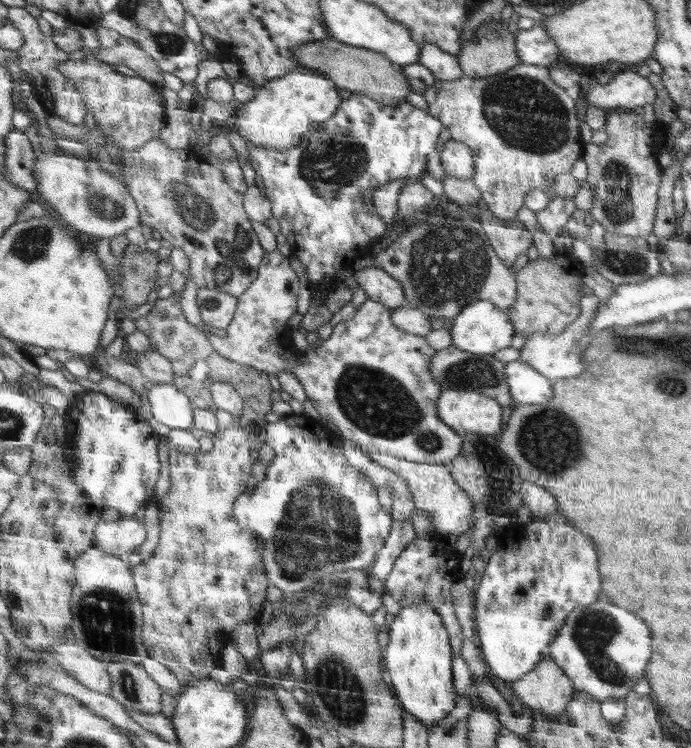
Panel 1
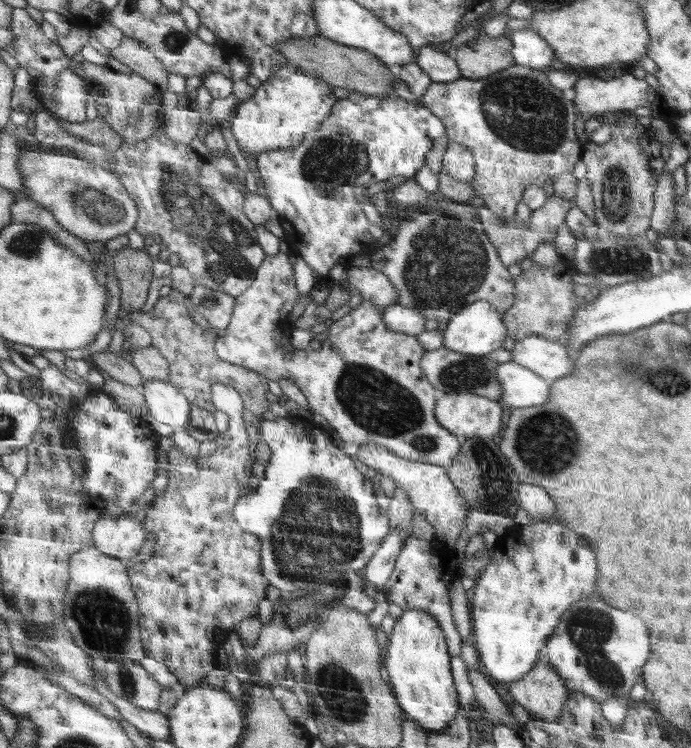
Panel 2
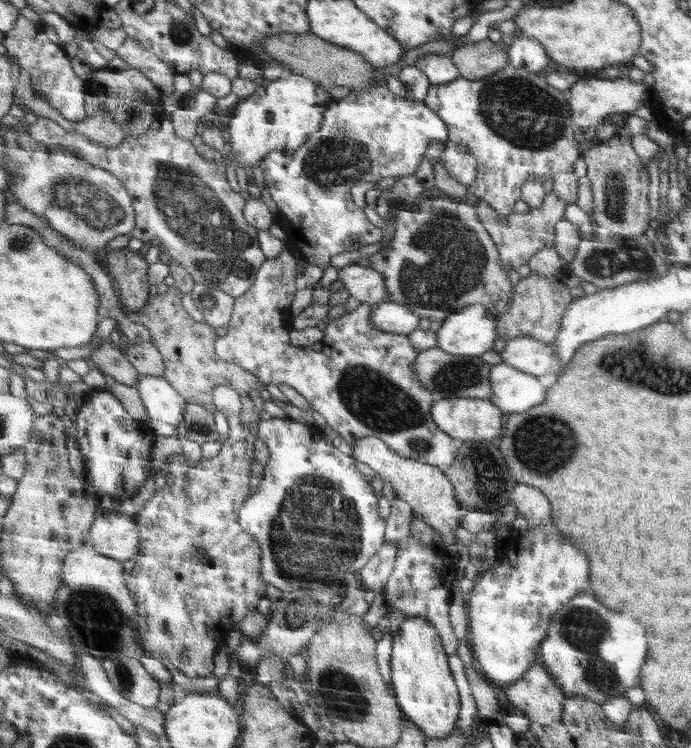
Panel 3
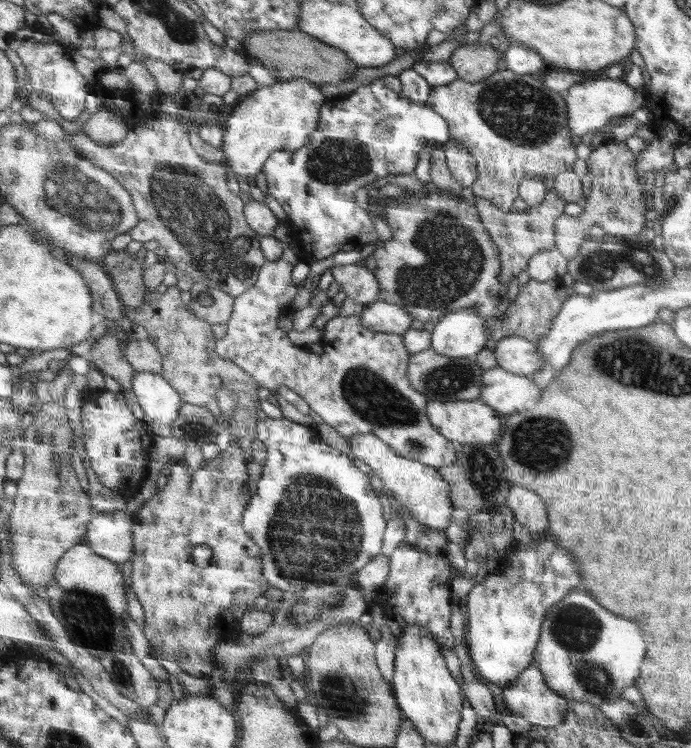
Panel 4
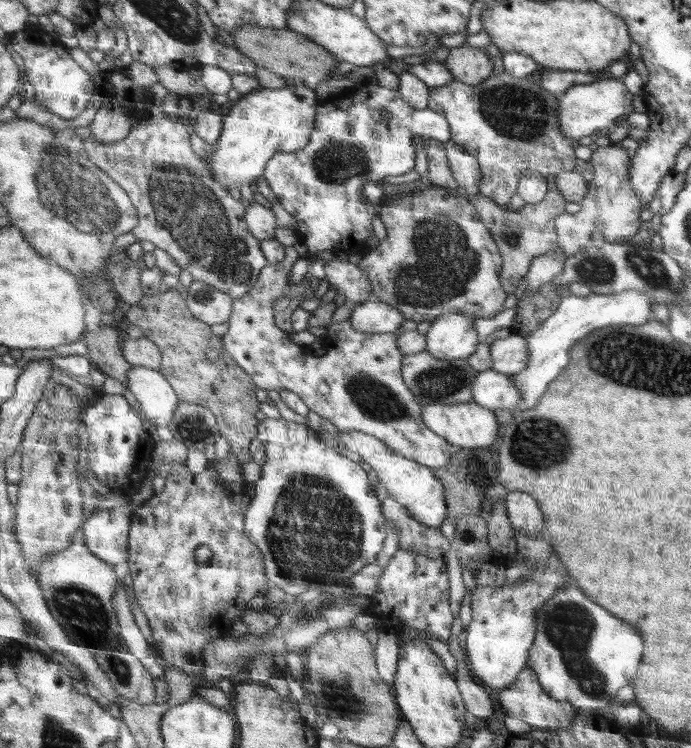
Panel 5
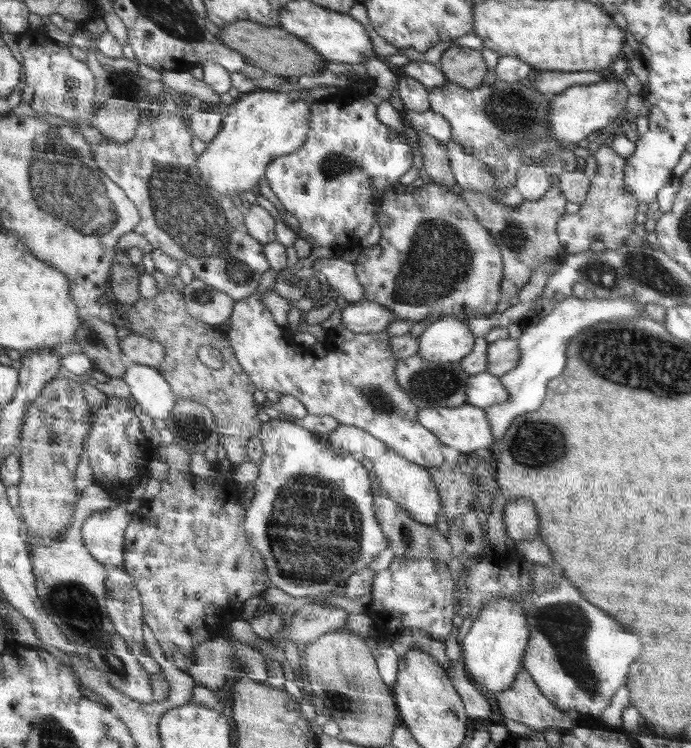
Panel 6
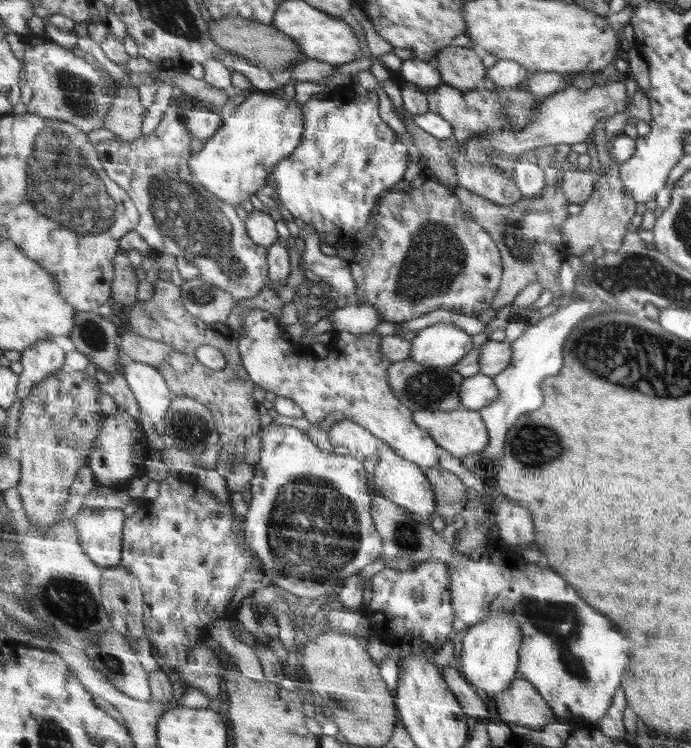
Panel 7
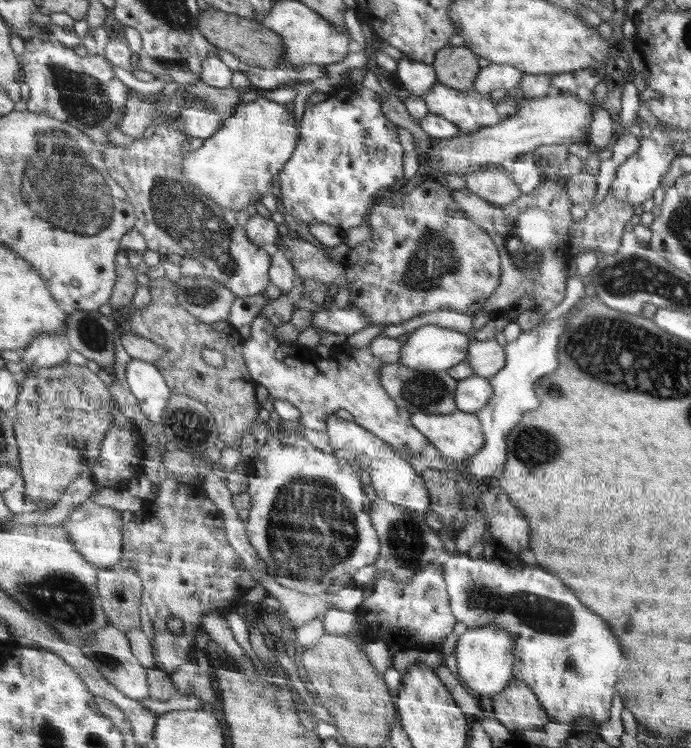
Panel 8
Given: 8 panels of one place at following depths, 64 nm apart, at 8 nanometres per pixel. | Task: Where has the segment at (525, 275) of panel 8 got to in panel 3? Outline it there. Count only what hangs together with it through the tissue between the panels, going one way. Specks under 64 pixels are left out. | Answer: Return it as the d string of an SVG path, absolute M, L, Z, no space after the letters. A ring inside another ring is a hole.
M548 193L544 202L536 208L531 208L528 214L512 213L508 216L500 214L494 210L490 203L482 200L474 200L477 207L477 215L480 216L481 223L494 239L499 252L499 259L505 270L516 270L520 266L526 266L530 262L530 257L546 247L552 247L554 244L554 228L558 220L564 219L564 210L566 202L558 198L554 193Z

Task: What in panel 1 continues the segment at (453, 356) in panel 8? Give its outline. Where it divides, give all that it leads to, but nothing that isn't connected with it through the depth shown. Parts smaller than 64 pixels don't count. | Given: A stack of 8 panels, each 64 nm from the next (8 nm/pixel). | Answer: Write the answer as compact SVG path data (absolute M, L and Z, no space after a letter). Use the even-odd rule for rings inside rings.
M474 299L471 303L466 303L461 312L454 318L454 324L450 328L452 346L472 352L474 354L493 354L499 350L508 349L512 337L515 336L516 330L514 325L509 321L508 312L497 307L490 300Z

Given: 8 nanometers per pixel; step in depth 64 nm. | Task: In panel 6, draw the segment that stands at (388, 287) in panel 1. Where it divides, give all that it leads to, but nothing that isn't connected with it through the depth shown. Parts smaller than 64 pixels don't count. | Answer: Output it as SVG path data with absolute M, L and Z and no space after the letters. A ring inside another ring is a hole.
M337 255L314 260L312 268L322 272L330 288L337 290L350 303L364 301L365 287L358 282L354 263L348 263Z

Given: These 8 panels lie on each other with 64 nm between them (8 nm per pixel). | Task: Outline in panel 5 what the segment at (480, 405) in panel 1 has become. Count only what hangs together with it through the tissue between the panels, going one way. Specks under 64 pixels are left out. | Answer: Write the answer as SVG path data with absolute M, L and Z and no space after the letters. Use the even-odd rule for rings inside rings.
M474 401L448 405L440 403L428 404L424 407L421 417L422 422L425 422L430 430L441 435L453 446L459 446L461 449L490 446L494 442L496 434L500 436L500 428L494 410L480 406Z

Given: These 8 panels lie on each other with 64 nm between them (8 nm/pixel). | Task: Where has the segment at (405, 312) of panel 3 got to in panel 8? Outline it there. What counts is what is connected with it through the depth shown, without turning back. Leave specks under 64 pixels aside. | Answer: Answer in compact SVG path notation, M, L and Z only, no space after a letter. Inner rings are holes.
M331 306L328 309L319 309L311 318L311 326L319 328L319 335L323 332L333 332L333 334L348 336L370 325L372 324L365 314L354 306L345 308Z

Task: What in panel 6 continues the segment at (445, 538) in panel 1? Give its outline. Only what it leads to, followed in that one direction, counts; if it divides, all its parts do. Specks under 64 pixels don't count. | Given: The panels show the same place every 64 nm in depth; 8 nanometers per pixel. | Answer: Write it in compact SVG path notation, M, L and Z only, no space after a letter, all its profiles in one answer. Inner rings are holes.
M338 425L329 434L329 442L332 442L336 448L344 448L350 454L364 454L368 465L376 474L377 483L380 486L383 494L388 498L393 498L394 502L405 506L410 514L418 522L426 523L427 525L436 525L438 514L442 510L440 491L437 489L437 483L432 479L432 471L424 466L414 464L394 452L385 442L378 440L373 434L359 429L357 426Z

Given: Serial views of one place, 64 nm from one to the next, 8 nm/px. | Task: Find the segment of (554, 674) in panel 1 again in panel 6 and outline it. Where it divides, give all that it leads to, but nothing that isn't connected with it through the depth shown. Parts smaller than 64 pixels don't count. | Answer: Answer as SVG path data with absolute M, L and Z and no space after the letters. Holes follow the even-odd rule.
M524 668L518 672L517 678L513 682L513 685L510 686L510 689L496 693L496 700L498 700L499 709L504 718L522 722L522 724L526 724L526 726L529 726L534 731L543 732L548 727L571 729L583 722L583 718L577 710L562 712L556 703L550 699L546 699L546 696L542 695L540 687L533 681L529 672Z

